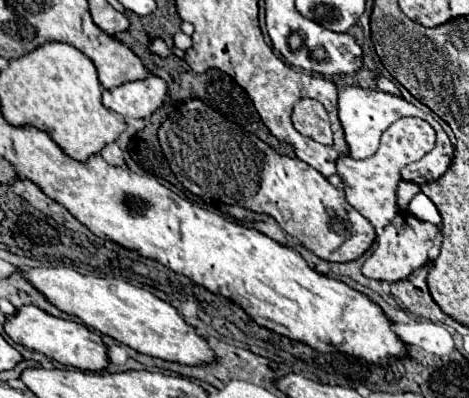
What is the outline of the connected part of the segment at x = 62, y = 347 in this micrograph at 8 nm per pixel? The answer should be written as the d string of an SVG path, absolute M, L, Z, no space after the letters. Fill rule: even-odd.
M37 306L19 308L17 314L7 320L5 332L11 336L11 340L15 344L21 344L21 346L31 348L35 352L43 352L51 360L57 360L65 366L73 366L83 372L103 372L109 366L107 346L97 332L89 330L85 324L55 318L55 316L39 310Z

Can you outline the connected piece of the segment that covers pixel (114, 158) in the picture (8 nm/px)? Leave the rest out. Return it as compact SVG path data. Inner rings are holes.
M117 142L107 144L99 154L105 158L107 164L113 164L113 166L123 166L123 164L125 164L125 162L123 162L123 152L121 152L121 148L117 146Z

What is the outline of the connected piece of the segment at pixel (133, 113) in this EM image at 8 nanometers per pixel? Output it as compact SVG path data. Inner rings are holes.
M151 74L145 80L135 80L113 90L105 90L103 106L129 118L151 118L151 114L161 108L165 96L165 80Z

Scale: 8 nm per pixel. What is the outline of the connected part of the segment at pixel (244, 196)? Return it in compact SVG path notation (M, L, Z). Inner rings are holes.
M201 100L183 102L159 128L159 144L163 148L163 154L175 172L179 180L187 178L195 182L203 194L215 202L223 204L235 204L249 208L259 214L273 216L277 224L289 232L293 238L297 238L307 250L311 250L315 256L327 260L327 262L351 262L357 260L361 254L369 250L369 246L375 240L375 228L371 222L361 216L355 208L351 208L345 200L345 194L327 182L325 176L321 176L315 168L305 164L299 158L289 158L277 154L271 146L261 142L257 136L245 132L237 124L225 122L225 116L221 116L211 106L203 104Z

